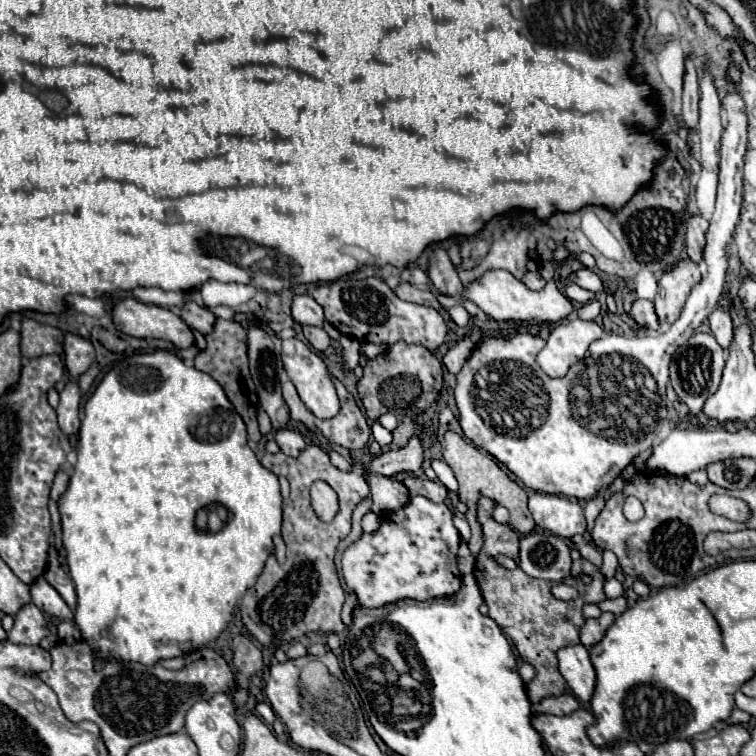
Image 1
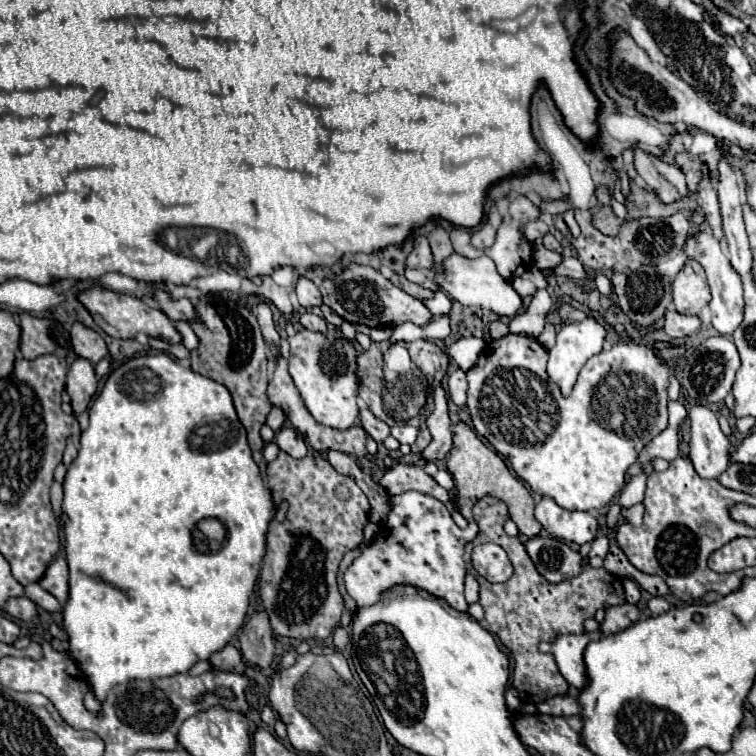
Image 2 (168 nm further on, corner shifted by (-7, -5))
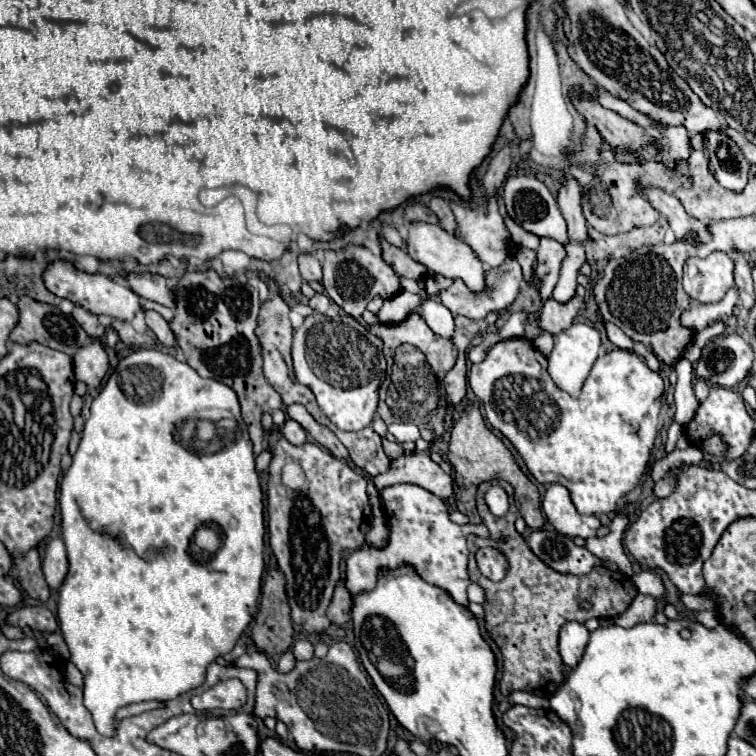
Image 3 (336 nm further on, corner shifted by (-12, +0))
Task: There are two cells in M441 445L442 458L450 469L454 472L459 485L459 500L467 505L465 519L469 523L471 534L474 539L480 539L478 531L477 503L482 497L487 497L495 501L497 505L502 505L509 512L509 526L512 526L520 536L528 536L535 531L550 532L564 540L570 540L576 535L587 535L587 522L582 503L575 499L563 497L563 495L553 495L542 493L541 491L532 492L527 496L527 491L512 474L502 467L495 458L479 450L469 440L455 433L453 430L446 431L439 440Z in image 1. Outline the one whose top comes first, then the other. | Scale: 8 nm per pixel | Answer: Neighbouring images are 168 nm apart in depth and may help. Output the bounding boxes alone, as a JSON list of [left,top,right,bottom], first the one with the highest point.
[[439,430,537,539],[527,491,587,542]]

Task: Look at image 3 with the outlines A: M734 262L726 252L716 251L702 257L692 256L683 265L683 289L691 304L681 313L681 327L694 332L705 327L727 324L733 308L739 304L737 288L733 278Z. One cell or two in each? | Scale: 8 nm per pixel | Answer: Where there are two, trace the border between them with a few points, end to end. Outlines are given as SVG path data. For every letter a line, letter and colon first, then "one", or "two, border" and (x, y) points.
A: two, border (734, 288), (732, 287), (715, 302), (691, 302)

